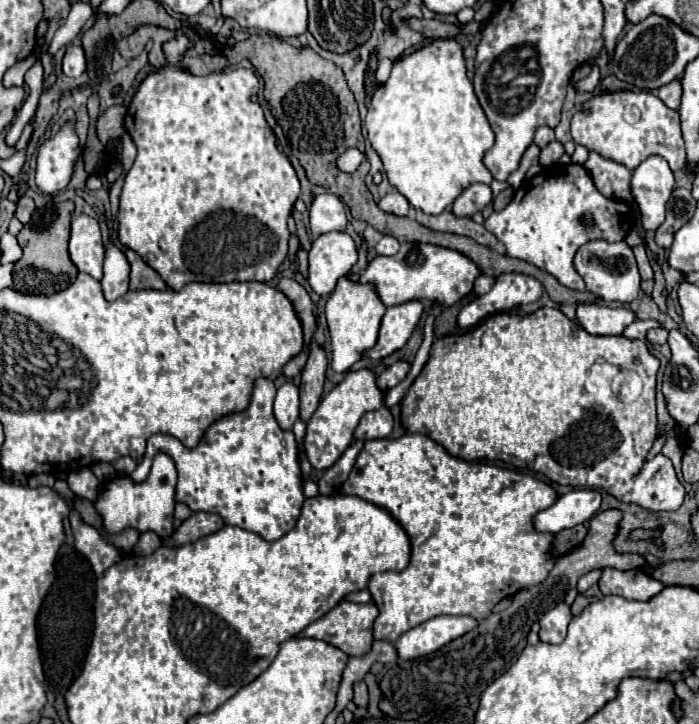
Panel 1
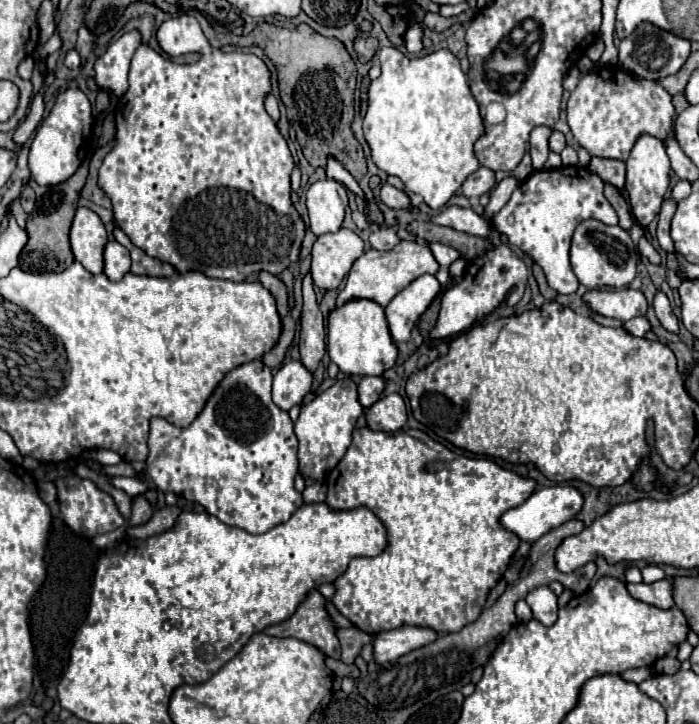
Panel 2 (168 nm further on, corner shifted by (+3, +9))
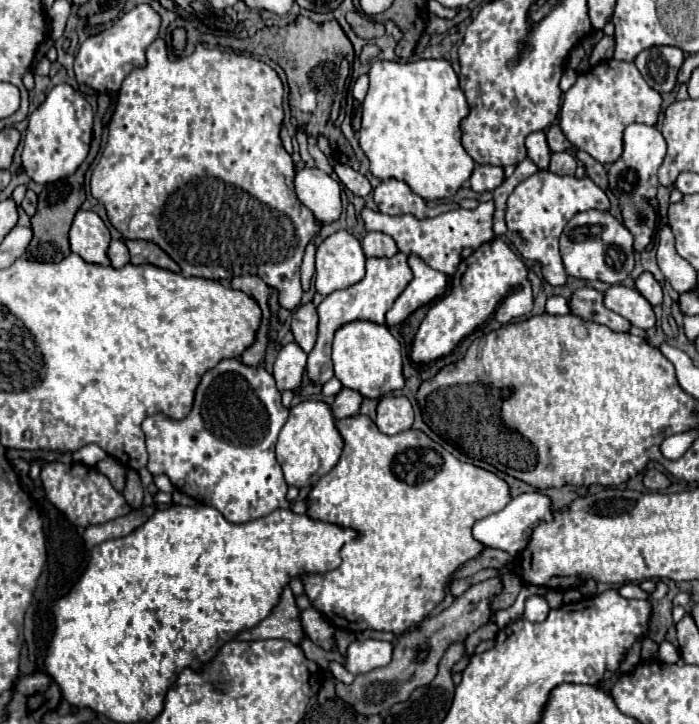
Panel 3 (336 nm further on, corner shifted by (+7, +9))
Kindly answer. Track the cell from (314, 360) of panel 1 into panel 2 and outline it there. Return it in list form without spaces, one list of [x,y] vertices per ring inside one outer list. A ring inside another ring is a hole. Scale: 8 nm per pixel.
[[[306,275],[302,283],[304,305],[300,313],[300,361],[314,371],[326,353],[326,333],[324,333],[324,317],[318,309],[312,277]]]

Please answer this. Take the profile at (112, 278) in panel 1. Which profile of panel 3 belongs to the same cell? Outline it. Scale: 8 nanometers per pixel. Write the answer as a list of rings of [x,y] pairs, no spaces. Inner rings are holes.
[[[116,239],[110,241],[108,257],[110,257],[110,263],[112,263],[114,269],[120,269],[120,267],[124,267],[130,261],[130,255],[128,255],[126,245],[122,241],[116,241]]]

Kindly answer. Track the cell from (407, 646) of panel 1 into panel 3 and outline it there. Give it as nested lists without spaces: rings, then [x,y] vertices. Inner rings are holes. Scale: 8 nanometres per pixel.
[[[376,639],[354,641],[348,647],[346,669],[358,675],[358,673],[368,673],[370,669],[376,669],[378,665],[388,665],[392,649],[394,645],[388,641],[376,641]]]

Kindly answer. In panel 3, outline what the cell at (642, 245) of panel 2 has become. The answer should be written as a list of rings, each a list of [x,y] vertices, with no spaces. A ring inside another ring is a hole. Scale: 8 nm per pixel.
[[[632,123],[624,131],[624,153],[608,171],[610,193],[618,199],[620,207],[622,207],[624,227],[632,233],[636,251],[646,249],[646,245],[652,241],[652,235],[654,235],[656,225],[658,225],[658,213],[650,205],[650,199],[656,197],[656,191],[660,185],[656,173],[664,161],[664,155],[666,155],[666,141],[664,141],[662,133],[656,127]]]

